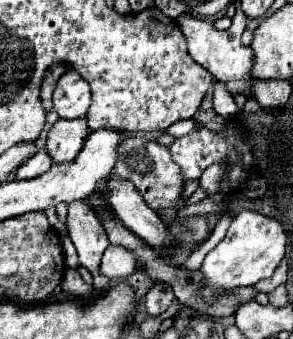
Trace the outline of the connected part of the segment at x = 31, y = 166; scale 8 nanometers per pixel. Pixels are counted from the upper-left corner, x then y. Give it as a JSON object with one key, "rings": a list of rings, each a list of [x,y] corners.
{"rings":[[[38,150],[38,154],[34,154],[32,160],[28,160],[24,166],[20,166],[16,170],[16,180],[38,178],[46,170],[50,170],[50,166],[52,166],[52,162],[46,158],[46,150]]]}

